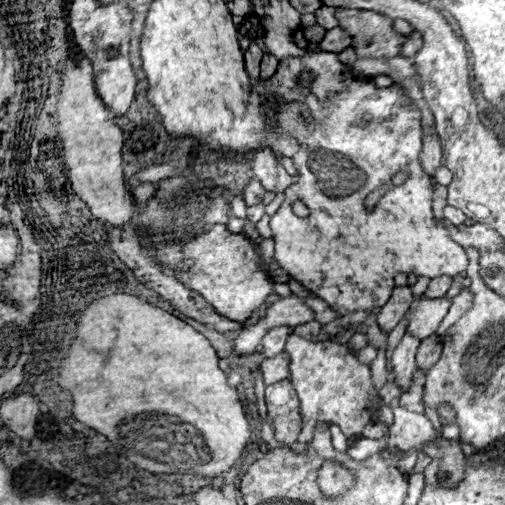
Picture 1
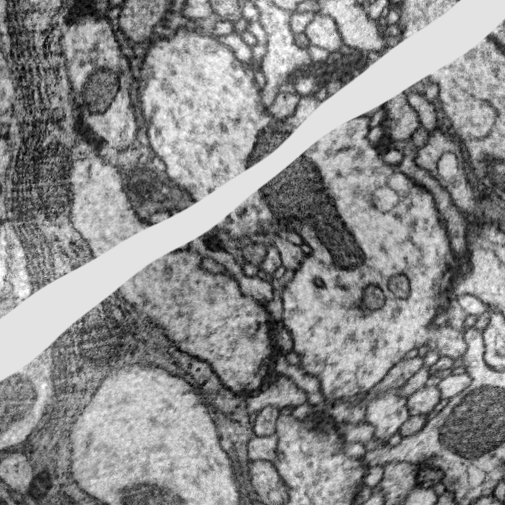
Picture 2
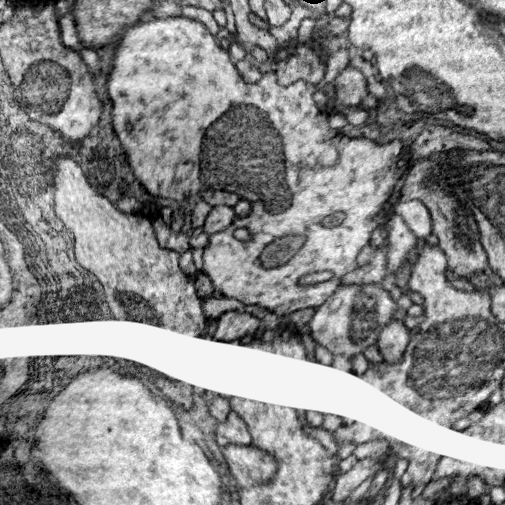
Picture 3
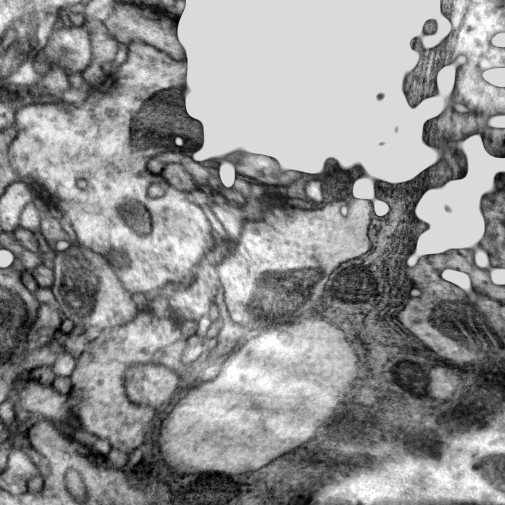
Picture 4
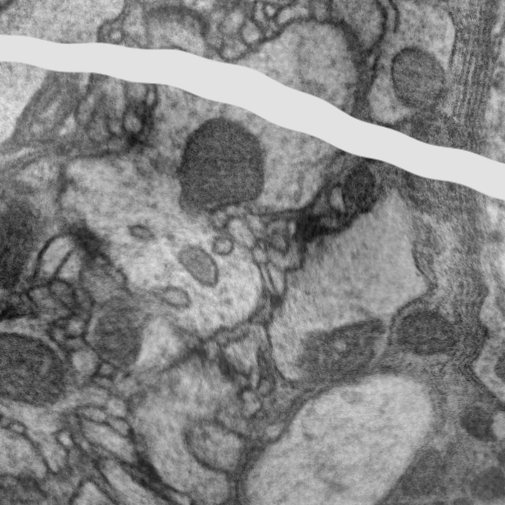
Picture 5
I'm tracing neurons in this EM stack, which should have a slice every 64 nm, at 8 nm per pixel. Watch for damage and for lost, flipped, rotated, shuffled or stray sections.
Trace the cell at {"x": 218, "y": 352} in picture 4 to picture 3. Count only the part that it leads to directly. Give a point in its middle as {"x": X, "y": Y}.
{"x": 181, "y": 391}

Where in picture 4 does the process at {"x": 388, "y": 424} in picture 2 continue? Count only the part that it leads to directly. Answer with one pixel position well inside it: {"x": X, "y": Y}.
{"x": 86, "y": 288}

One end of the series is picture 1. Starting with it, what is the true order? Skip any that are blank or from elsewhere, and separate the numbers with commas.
1, 2, 3, 5, 4

